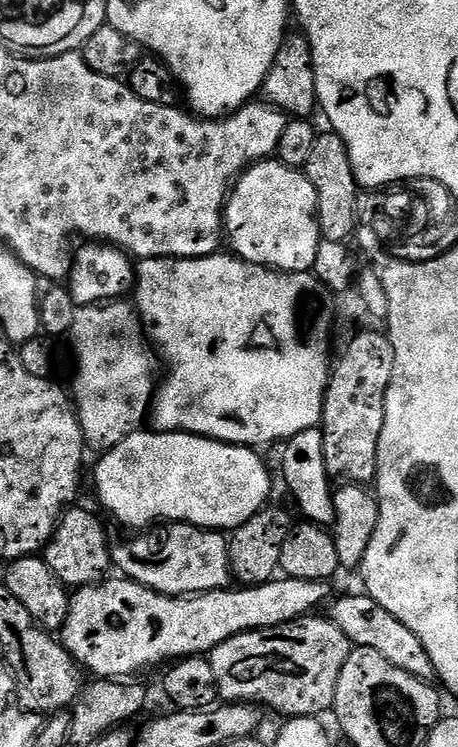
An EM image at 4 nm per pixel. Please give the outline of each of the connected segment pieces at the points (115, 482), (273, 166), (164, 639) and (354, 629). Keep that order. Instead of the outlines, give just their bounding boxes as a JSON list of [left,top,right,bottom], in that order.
[[96,430,272,530],[224,158,322,272],[62,576,329,678],[330,594,436,682]]

